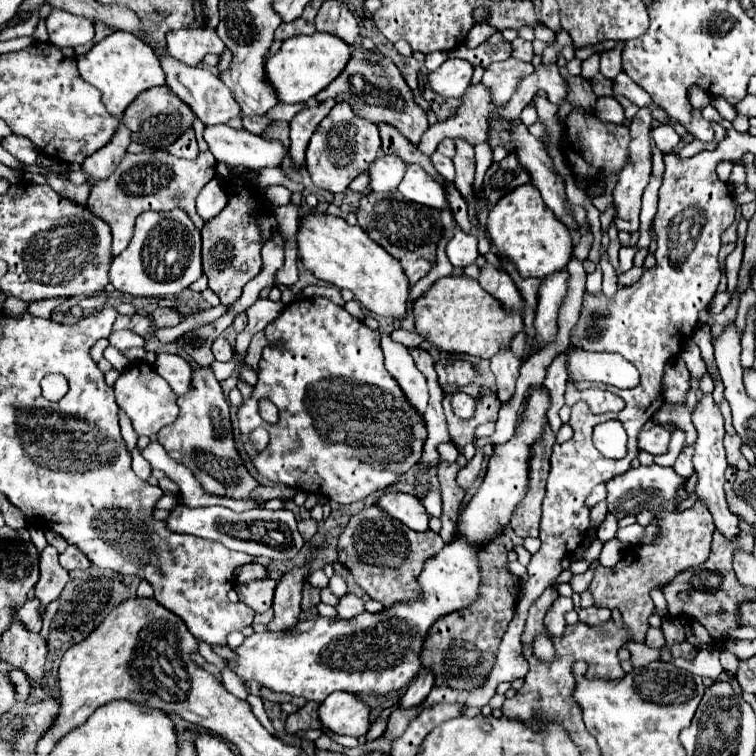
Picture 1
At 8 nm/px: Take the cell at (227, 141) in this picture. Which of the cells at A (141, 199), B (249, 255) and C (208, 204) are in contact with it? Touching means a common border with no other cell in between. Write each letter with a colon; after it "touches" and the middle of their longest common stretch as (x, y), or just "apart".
A: touches (213, 155)
B: touches (237, 166)
C: apart

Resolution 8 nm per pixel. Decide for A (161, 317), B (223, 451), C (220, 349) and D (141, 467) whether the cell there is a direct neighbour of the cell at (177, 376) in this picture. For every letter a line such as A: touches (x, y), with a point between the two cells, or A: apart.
A: apart
B: touches (190, 385)
C: apart
D: apart

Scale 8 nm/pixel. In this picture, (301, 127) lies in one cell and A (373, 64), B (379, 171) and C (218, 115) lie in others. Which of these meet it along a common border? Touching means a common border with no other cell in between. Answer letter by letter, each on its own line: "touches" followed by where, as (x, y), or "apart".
A: touches (328, 98)
B: apart
C: apart

